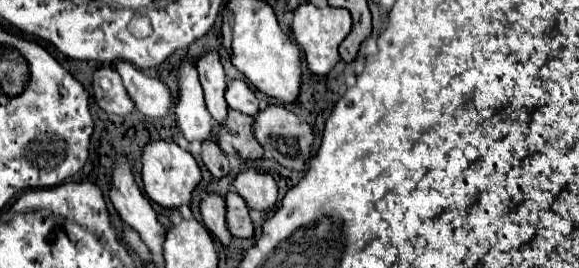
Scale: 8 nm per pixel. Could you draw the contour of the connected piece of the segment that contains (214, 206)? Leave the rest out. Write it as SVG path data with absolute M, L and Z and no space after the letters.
M207 195L201 203L201 217L205 227L227 247L233 235L229 233L225 223L225 201L219 195Z

